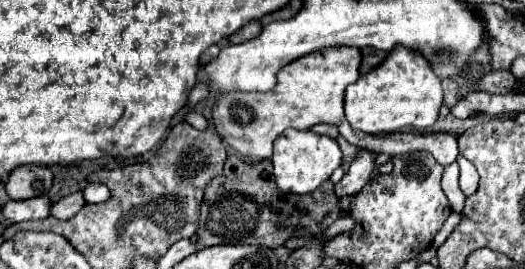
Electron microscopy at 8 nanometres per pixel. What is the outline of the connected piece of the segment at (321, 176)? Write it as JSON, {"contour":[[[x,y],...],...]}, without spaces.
{"contour":[[[289,129],[277,137],[271,161],[275,167],[277,187],[285,193],[305,195],[305,193],[313,193],[341,165],[341,151],[339,151],[337,141],[325,135],[317,135],[313,131]]]}

